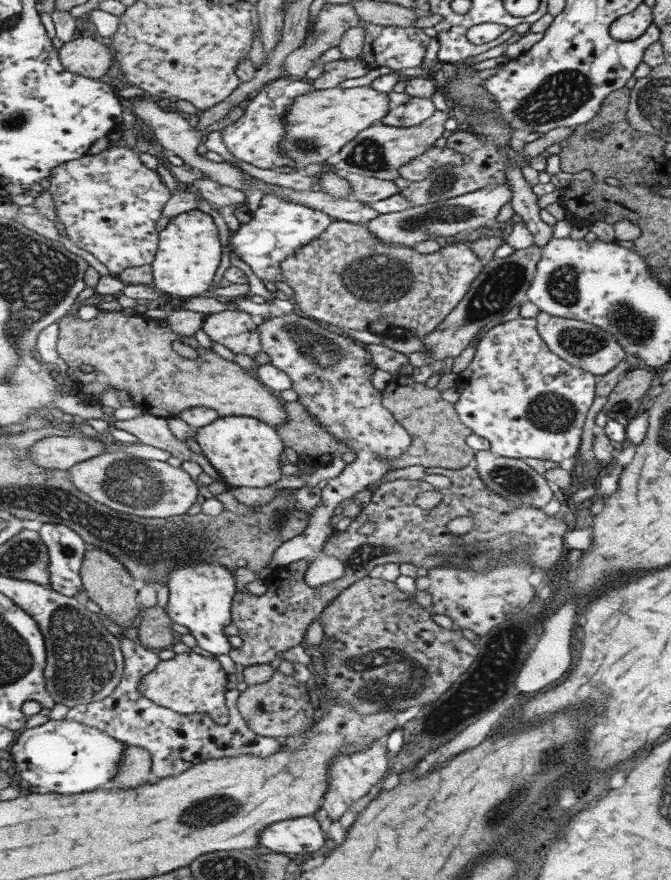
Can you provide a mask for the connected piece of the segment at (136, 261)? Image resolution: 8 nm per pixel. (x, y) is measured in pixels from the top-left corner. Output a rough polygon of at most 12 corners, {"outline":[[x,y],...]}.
{"outline":[[140,151],[52,170],[77,247],[118,276],[152,265],[172,198]]}

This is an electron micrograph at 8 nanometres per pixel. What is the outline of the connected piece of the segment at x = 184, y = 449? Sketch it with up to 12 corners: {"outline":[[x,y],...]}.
{"outline":[[146,413],[117,422],[149,444],[168,450],[182,461],[193,461],[214,481],[221,472],[203,452],[193,452],[169,430],[168,418]]}

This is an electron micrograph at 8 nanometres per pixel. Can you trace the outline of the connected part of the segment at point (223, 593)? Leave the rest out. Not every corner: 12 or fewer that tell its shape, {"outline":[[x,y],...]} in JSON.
{"outline":[[211,561],[168,574],[168,615],[213,655],[233,646],[234,572]]}

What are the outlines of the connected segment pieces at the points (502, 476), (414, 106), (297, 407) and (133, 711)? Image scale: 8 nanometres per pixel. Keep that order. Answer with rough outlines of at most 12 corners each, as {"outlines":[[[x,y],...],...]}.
{"outlines":[[[488,450],[472,465],[489,490],[542,509],[552,485],[521,459]],[[409,97],[379,120],[417,126],[435,110],[431,99]],[[287,402],[277,427],[298,456],[330,461],[339,442],[300,402]],[[125,636],[119,687],[65,718],[151,751],[160,779],[212,758],[280,750],[241,714],[180,714],[139,691],[162,660]]]}

